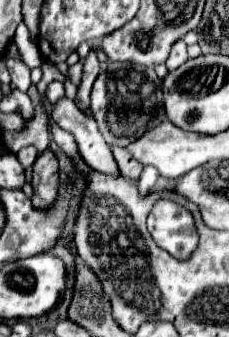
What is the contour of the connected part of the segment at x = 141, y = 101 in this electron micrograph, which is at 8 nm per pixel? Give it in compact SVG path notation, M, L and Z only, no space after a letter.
M110 62L94 82L92 114L108 146L128 146L150 128L156 128L162 120L166 120L166 112L162 82L154 68L130 62Z

